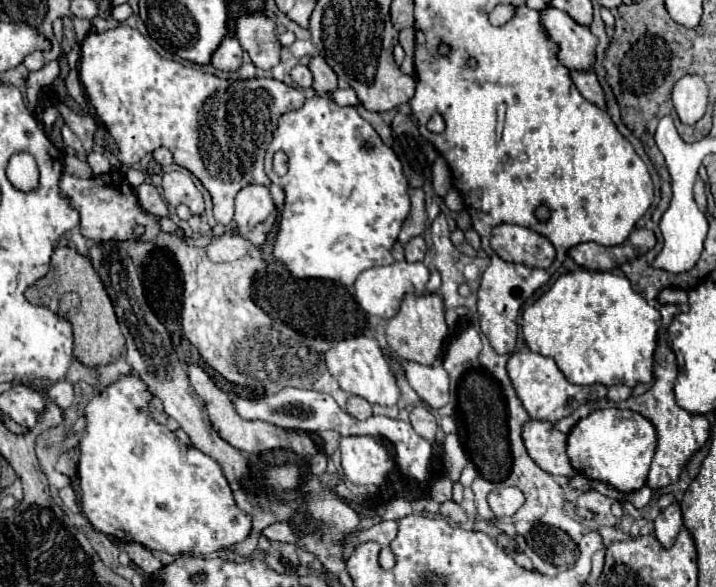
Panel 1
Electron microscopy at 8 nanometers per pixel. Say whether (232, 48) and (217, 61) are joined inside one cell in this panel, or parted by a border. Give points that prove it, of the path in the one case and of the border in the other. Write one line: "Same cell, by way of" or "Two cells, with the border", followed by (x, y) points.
Same cell, by way of (227, 57)

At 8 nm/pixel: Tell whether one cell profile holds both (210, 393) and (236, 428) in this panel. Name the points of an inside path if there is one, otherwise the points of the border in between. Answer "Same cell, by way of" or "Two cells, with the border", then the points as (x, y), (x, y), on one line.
Same cell, by way of (220, 412)

